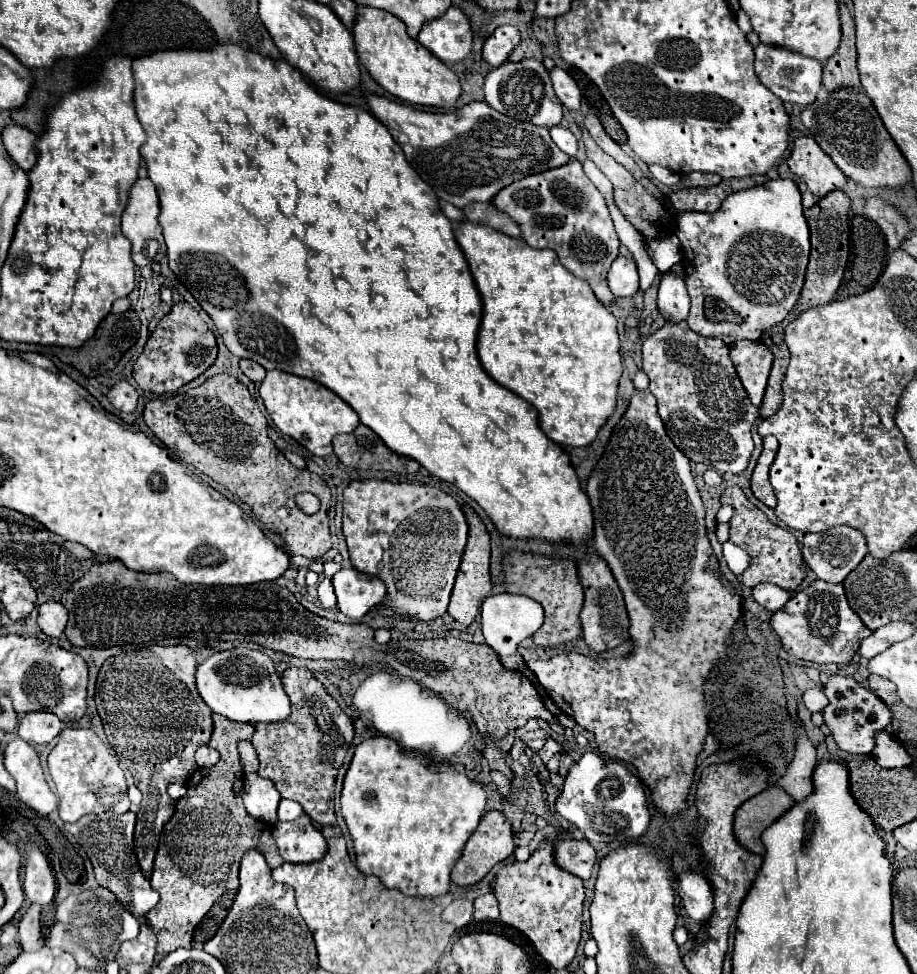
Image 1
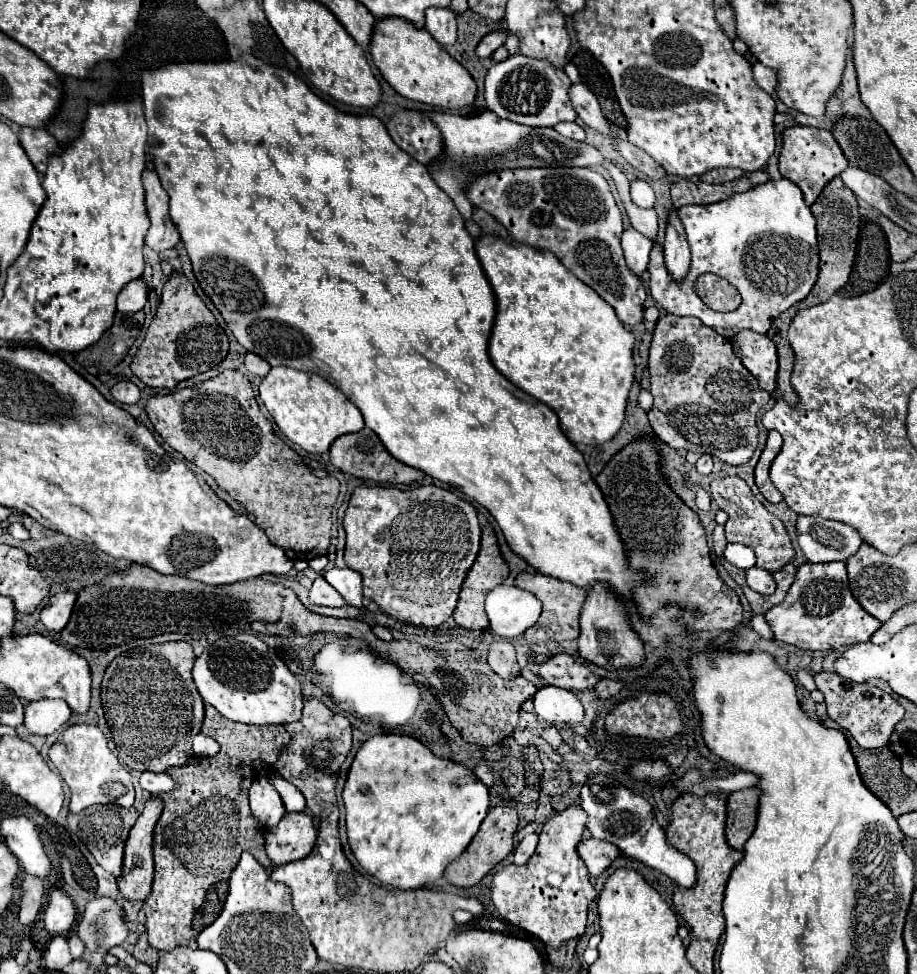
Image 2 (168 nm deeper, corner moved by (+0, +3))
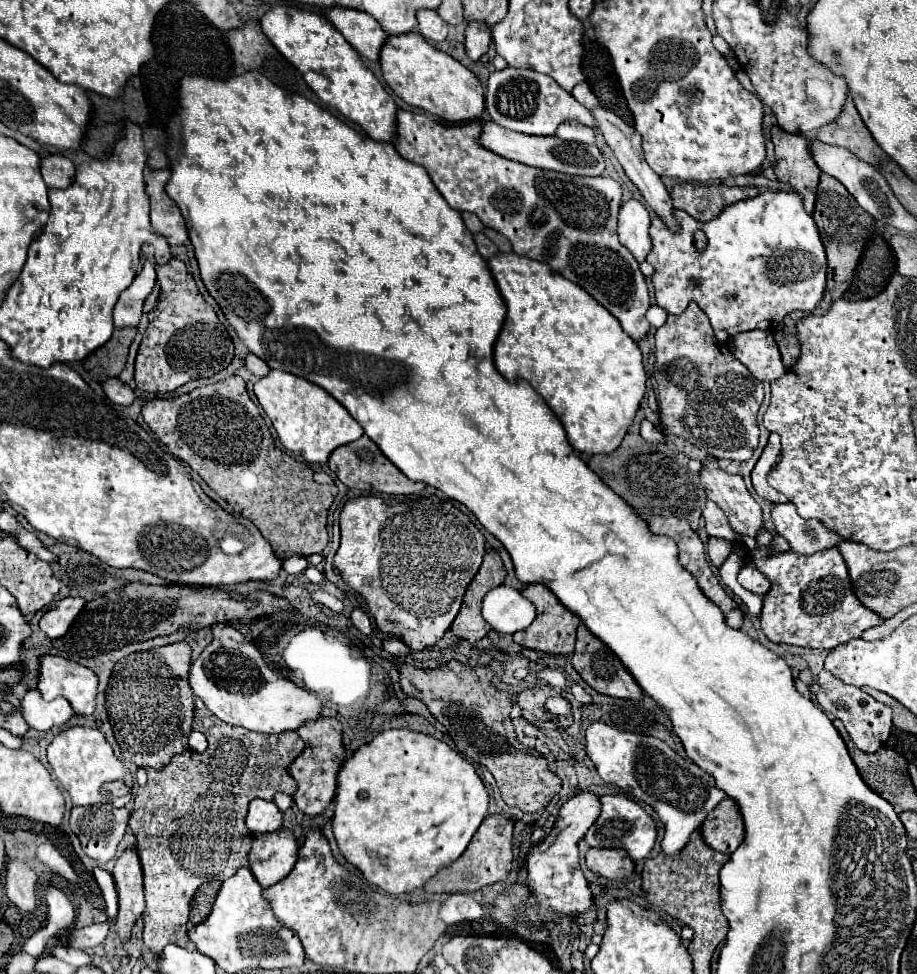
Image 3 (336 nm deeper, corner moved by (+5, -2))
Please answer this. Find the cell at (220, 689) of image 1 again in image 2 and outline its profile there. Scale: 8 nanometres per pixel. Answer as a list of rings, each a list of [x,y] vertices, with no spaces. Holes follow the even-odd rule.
[[[241,633],[217,643],[217,649],[203,651],[193,665],[193,679],[205,703],[213,705],[223,717],[247,725],[283,725],[299,721],[303,709],[301,685],[263,639]]]

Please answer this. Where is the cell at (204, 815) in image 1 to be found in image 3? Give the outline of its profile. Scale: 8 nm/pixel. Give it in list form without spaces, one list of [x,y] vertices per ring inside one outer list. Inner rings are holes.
[[[196,700],[194,728],[208,738],[208,748],[202,754],[188,752],[188,750],[176,754],[170,760],[170,764],[166,764],[162,770],[148,768],[148,782],[138,788],[134,798],[134,810],[128,822],[136,838],[136,852],[144,872],[144,892],[146,892],[146,910],[142,914],[144,944],[154,954],[160,954],[166,944],[180,944],[188,950],[194,948],[186,930],[190,900],[194,892],[204,882],[226,880],[238,868],[248,866],[246,854],[252,842],[252,834],[244,824],[248,804],[254,798],[272,800],[276,792],[284,792],[292,796],[296,792],[296,782],[290,776],[288,766],[304,752],[304,742],[296,732],[282,732],[282,734],[248,732],[218,720],[214,714],[210,714],[210,710],[200,700]]]

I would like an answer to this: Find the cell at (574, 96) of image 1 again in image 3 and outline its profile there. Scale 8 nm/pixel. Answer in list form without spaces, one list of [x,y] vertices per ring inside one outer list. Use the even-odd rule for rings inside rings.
[[[594,108],[592,114],[596,116],[596,120],[598,120],[598,130],[604,134],[606,144],[614,150],[614,154],[616,154],[618,162],[622,164],[626,176],[636,184],[636,188],[642,192],[644,200],[654,208],[654,212],[656,212],[658,216],[662,216],[662,220],[668,224],[668,228],[670,228],[670,230],[678,230],[678,224],[676,224],[676,220],[674,220],[674,216],[672,216],[672,200],[670,200],[670,194],[668,194],[666,186],[662,184],[660,176],[644,162],[642,136],[640,136],[632,126],[628,126],[620,116],[616,116],[614,112],[610,112],[610,110],[606,110],[606,108]]]

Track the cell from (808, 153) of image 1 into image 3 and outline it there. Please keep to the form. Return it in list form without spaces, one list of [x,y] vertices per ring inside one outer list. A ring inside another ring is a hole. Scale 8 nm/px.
[[[774,126],[772,144],[776,152],[776,164],[774,164],[776,178],[780,182],[792,184],[804,200],[806,212],[812,214],[820,170],[816,162],[810,158],[808,138],[800,134],[786,134],[782,128]]]

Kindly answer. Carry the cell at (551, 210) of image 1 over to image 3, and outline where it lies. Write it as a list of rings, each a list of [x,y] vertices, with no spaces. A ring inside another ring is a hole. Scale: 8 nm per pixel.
[[[398,110],[398,138],[394,148],[398,154],[414,164],[420,164],[430,174],[434,186],[446,198],[446,202],[454,210],[474,212],[484,226],[494,228],[504,234],[516,254],[548,264],[554,272],[572,280],[580,288],[584,288],[594,300],[598,300],[610,314],[614,314],[622,330],[628,332],[634,340],[646,340],[650,332],[650,322],[646,318],[646,310],[650,308],[650,294],[644,280],[644,274],[638,268],[636,258],[620,244],[616,234],[618,210],[622,202],[622,188],[616,180],[600,176],[600,178],[584,178],[584,176],[568,176],[552,170],[530,168],[520,162],[510,162],[478,146],[478,134],[482,126],[478,121],[465,122],[458,126],[448,126],[432,120],[426,114]]]

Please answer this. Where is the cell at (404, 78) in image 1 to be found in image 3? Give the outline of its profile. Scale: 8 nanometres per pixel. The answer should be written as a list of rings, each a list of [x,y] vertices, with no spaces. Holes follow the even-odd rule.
[[[418,32],[390,36],[382,48],[380,66],[388,86],[410,106],[450,122],[478,120],[484,114],[484,88],[476,74],[450,54],[430,46]]]

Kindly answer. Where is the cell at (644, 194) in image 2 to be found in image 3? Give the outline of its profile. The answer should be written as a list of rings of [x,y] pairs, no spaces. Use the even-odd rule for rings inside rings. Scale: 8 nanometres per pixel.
[[[626,200],[618,214],[618,236],[620,242],[634,254],[638,262],[644,262],[648,252],[652,250],[650,244],[650,214],[638,200]]]

